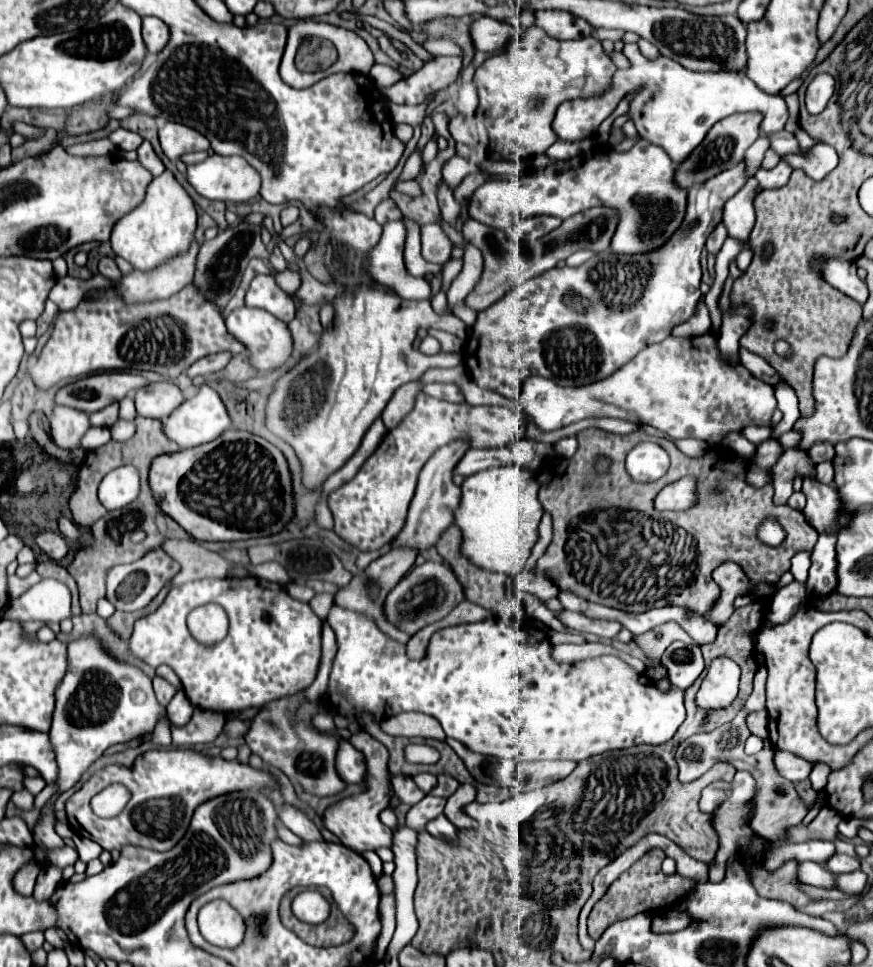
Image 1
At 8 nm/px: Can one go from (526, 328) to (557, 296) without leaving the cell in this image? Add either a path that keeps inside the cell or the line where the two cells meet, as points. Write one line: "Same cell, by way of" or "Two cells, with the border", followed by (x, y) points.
Same cell, by way of (529, 323), (541, 321)

